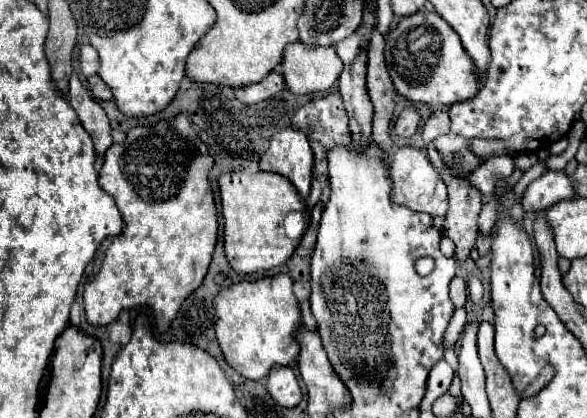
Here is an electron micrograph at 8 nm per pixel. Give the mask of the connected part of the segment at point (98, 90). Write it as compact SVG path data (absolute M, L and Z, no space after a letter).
M89 76L87 80L89 80L89 88L97 100L111 100L113 98L109 92L109 86L103 80L99 80L99 76Z

